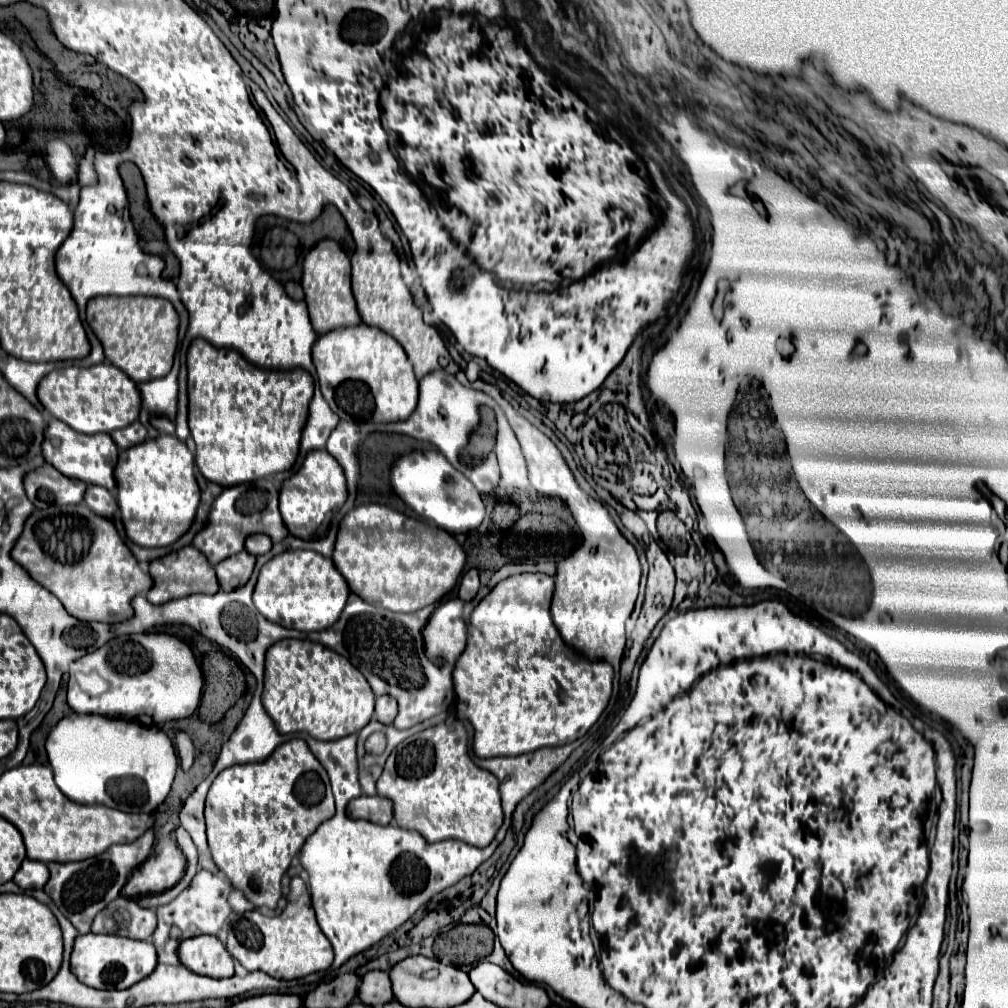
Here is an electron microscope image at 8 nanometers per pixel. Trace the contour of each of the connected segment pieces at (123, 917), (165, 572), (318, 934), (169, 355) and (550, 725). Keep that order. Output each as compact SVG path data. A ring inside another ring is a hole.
M115 898L93 920L91 932L117 934L137 940L149 940L157 928L157 916L153 908L141 908L133 898Z
M185 546L179 552L171 552L165 558L153 560L149 566L149 572L155 580L155 586L149 590L147 600L151 600L151 604L155 604L155 606L177 600L177 598L185 598L185 596L191 596L197 592L205 592L205 594L219 592L215 568L207 562L205 554L199 552L195 546Z
M299 876L291 880L291 892L283 914L265 916L251 910L235 918L227 936L227 950L247 970L261 970L281 980L297 980L313 972L327 970L333 964L331 942L315 920L311 894Z
M107 296L105 300L91 300L87 308L87 322L101 340L105 356L133 380L145 382L167 376L173 366L179 334L179 314L173 304L157 296Z
M515 574L509 576L507 580L499 582L475 608L475 612L471 614L471 622L469 622L469 636L467 636L467 648L461 654L461 658L457 660L457 668L453 672L453 680L455 680L455 692L459 698L459 712L463 712L467 716L467 720L473 724L475 728L475 738L473 738L473 750L479 758L493 758L496 756L517 756L517 754L525 754L525 752L533 752L541 746L561 746L561 744L569 744L575 742L577 738L581 738L601 716L601 712L607 708L609 698L611 698L611 690L613 690L613 666L605 660L589 660L587 656L575 652L573 648L569 648L561 634L557 632L553 620L551 620L551 598L553 598L553 588L555 588L555 578L547 576L547 574Z

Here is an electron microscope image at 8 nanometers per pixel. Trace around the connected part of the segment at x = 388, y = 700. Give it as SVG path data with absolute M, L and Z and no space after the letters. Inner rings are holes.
M381 696L381 698L377 698L375 718L381 724L393 724L395 716L397 716L397 700L393 700L393 696Z

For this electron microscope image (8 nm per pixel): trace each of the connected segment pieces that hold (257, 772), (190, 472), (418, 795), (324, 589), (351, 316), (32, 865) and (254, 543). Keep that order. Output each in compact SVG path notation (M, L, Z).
M293 738L275 748L275 752L263 762L237 764L225 768L211 784L205 802L207 838L217 868L231 880L233 888L241 890L247 900L257 908L277 908L281 898L281 878L287 872L293 856L299 854L307 836L311 836L321 822L335 814L335 802L325 768L313 756L307 742Z
M171 434L149 438L119 452L115 468L117 502L129 538L145 548L161 548L177 542L193 524L201 488L195 480L195 456L183 440Z
M457 718L403 740L385 764L377 782L377 794L393 800L397 826L417 830L427 842L453 838L485 848L503 824L499 780L471 760L467 730Z
M287 550L261 568L253 602L267 620L285 628L311 632L333 626L339 620L349 594L349 584L331 558L313 550Z
M321 240L305 256L301 286L305 290L305 302L309 306L311 324L317 334L327 334L341 326L361 324L361 316L351 290L351 262L347 252L335 240Z
M29 858L21 864L17 876L13 878L13 882L15 882L17 886L21 886L23 890L37 890L37 888L43 888L47 880L49 880L47 864L35 862L35 860L29 860Z
M253 534L249 536L249 540L245 540L245 550L251 552L253 556L259 556L259 554L265 554L271 550L271 538L265 536L265 534Z

